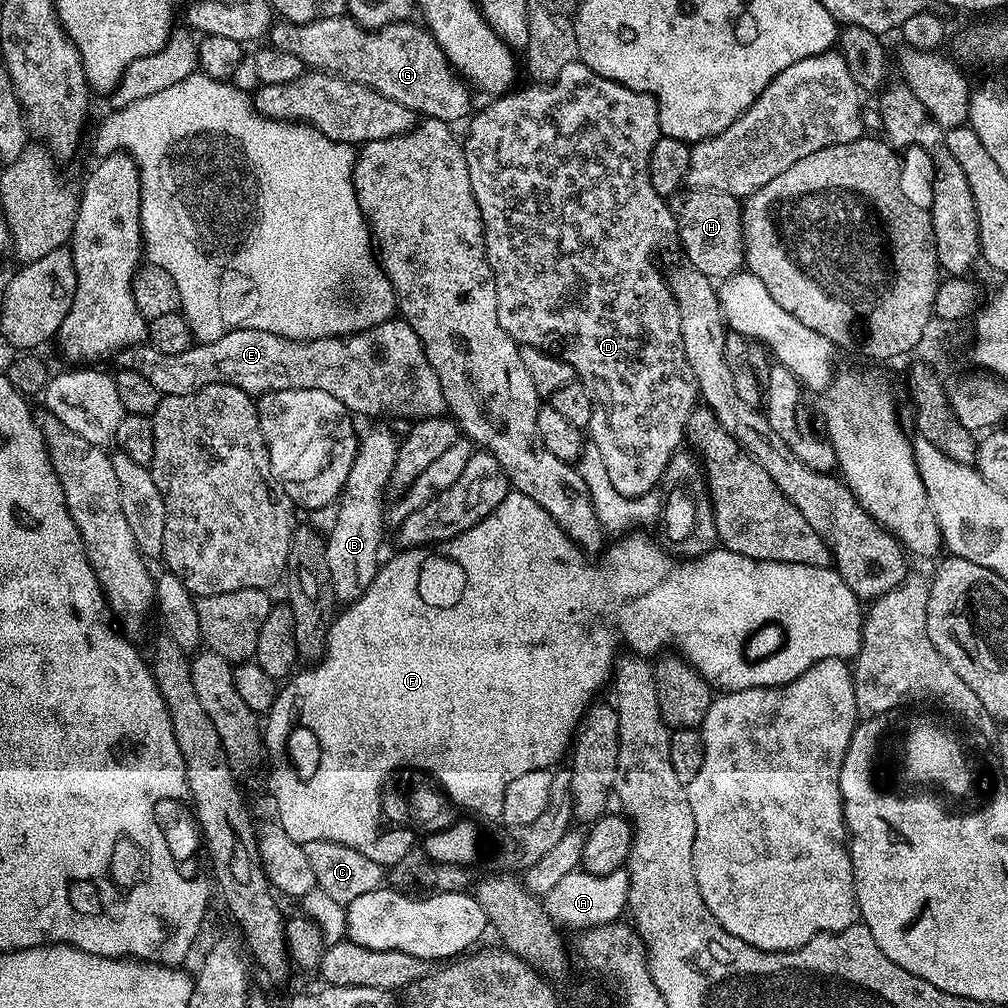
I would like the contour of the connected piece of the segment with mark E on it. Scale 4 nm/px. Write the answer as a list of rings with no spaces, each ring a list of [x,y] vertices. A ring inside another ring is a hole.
[[[402,318],[387,320],[364,332],[354,332],[351,336],[331,336],[317,340],[291,340],[266,330],[235,328],[233,332],[224,332],[222,338],[214,342],[193,343],[192,348],[182,354],[162,354],[141,342],[117,352],[114,363],[117,369],[141,372],[165,396],[190,394],[194,390],[202,390],[207,384],[229,384],[238,386],[238,390],[253,398],[259,398],[266,392],[323,390],[338,398],[338,402],[342,402],[342,406],[346,406],[357,417],[376,416],[379,412],[392,412],[395,408],[411,418],[443,416],[446,412],[442,386],[438,382],[438,374],[434,374],[426,358],[424,344]]]

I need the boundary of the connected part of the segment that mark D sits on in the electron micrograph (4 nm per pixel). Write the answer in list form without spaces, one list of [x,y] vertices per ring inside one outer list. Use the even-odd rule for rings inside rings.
[[[579,62],[565,66],[562,74],[558,74],[558,78],[552,83],[532,87],[536,88],[524,88],[521,92],[510,90],[489,99],[492,101],[476,117],[473,115],[467,121],[468,137],[463,137],[462,140],[470,186],[476,205],[480,207],[480,218],[484,222],[484,250],[496,276],[498,322],[502,330],[510,334],[510,338],[520,342],[525,339],[524,316],[549,316],[552,320],[561,316],[556,328],[560,331],[560,344],[564,347],[562,359],[576,371],[579,383],[586,386],[592,399],[592,417],[586,429],[591,447],[596,448],[598,454],[602,454],[606,474],[610,474],[610,482],[614,482],[614,490],[618,490],[618,494],[629,498],[644,498],[655,484],[659,485],[663,481],[668,463],[685,443],[688,419],[698,407],[696,379],[690,362],[686,362],[676,299],[672,297],[672,289],[665,273],[663,276],[652,261],[652,251],[667,236],[676,236],[676,219],[672,216],[669,201],[654,190],[649,172],[652,147],[662,135],[660,107],[656,105],[653,96],[630,90],[610,78],[602,78],[602,74],[594,74],[590,66]]]

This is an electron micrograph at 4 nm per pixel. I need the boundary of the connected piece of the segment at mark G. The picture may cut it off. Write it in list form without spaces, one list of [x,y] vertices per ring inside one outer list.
[[[347,14],[334,18],[322,18],[309,24],[276,22],[270,29],[270,44],[271,47],[281,52],[289,52],[297,56],[309,69],[353,80],[356,84],[365,84],[366,87],[406,106],[421,117],[449,122],[457,122],[456,120],[460,119],[463,121],[469,115],[467,94],[460,89],[459,82],[452,77],[454,72],[450,67],[449,60],[444,57],[444,52],[431,32],[419,23],[416,23],[417,25],[412,23],[387,24],[385,28],[369,30],[360,27]]]

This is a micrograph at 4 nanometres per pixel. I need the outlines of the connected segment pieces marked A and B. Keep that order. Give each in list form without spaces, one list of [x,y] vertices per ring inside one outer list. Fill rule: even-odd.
[[[577,870],[566,874],[566,878],[561,878],[558,886],[554,886],[554,890],[550,890],[550,894],[543,897],[542,908],[557,925],[565,924],[568,928],[576,928],[575,930],[597,928],[603,924],[615,924],[625,915],[629,890],[627,871],[595,876]]]
[[[372,428],[365,436],[363,433],[359,437],[356,457],[336,504],[338,522],[334,522],[334,530],[330,530],[326,538],[326,562],[330,566],[337,601],[357,600],[376,576],[382,560],[380,543],[384,540],[386,529],[384,491],[389,491],[392,482],[397,447],[397,437],[392,437],[388,428]]]

